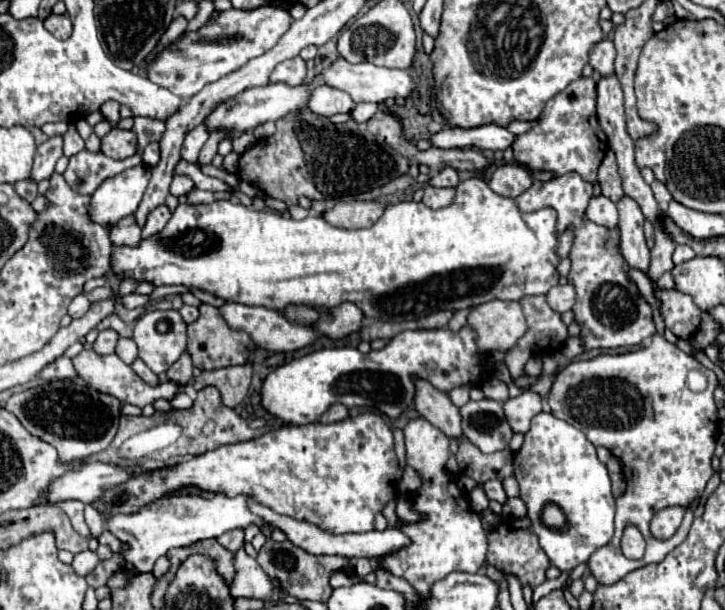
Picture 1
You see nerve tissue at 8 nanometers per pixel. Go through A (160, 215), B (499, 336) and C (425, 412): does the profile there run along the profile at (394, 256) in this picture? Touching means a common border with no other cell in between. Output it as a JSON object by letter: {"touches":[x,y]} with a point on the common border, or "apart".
{"A":{"touches":[160,230]},"B":{"touches":[495,299]},"C":"apart"}

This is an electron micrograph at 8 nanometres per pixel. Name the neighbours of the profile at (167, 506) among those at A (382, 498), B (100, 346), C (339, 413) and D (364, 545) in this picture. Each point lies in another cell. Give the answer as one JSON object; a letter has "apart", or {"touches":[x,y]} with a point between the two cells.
{"A":{"touches":[140,508]},"B":"apart","C":"apart","D":{"touches":[258,515]}}

